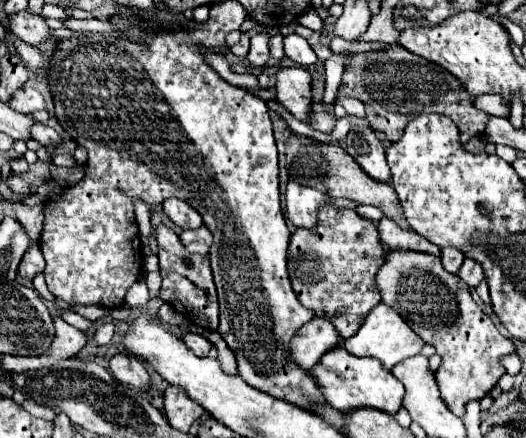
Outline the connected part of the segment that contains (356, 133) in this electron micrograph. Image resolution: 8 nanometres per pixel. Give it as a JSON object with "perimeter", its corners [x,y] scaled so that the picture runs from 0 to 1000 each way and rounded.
{"perimeter":[[[677,267],[665,272],[669,281],[677,281],[677,295],[658,313],[662,354],[669,354],[669,363],[696,390],[700,404],[722,418],[741,418],[745,400],[722,317],[707,304],[696,272],[677,272]]]}

